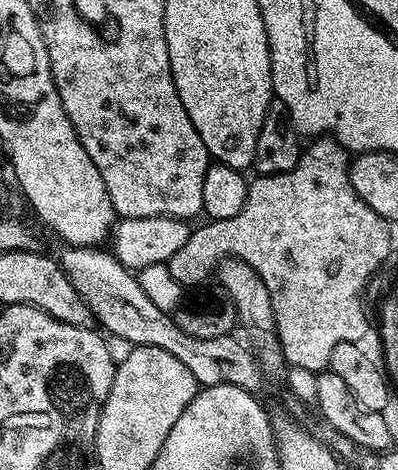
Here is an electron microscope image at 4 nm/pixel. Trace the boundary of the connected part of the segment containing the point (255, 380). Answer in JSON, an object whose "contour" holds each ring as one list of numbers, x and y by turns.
{"contour":[[65,244,62,249,58,253,58,260,66,279,74,283,74,291,82,295,82,299,88,304,88,310,92,312,95,324,105,334,126,339,133,347,145,345,170,351,170,355,175,355,182,359,182,363,186,363,197,386,229,385,242,387,242,391,247,393,261,392,266,374,260,370,252,350,239,336,192,337,182,331,182,327,178,327,171,312,160,309,156,302,159,300,153,294,142,291,139,276,125,267,117,257,113,257,111,252,87,245]]}

